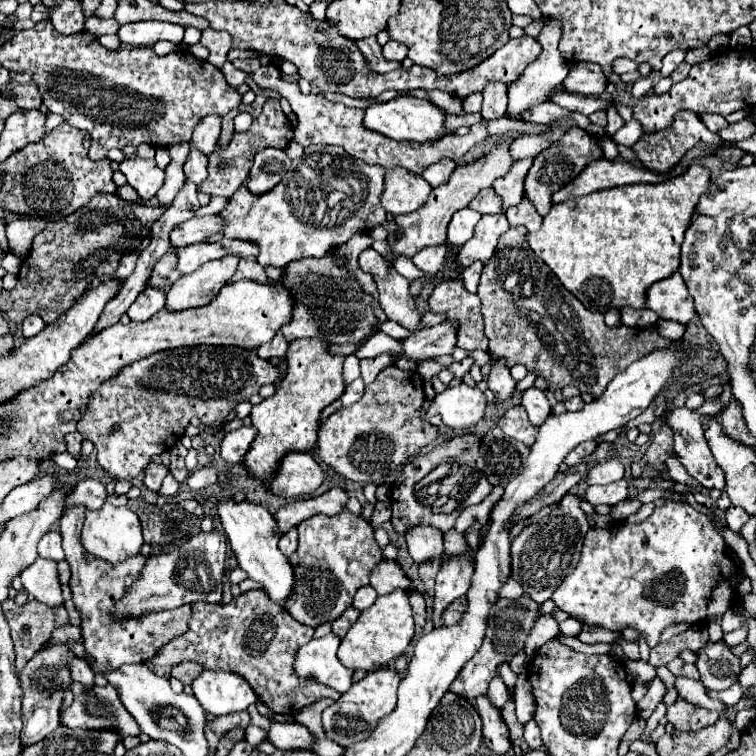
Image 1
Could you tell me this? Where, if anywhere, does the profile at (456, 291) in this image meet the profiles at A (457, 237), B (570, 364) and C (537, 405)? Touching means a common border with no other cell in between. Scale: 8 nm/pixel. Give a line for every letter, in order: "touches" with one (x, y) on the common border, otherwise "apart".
A: apart
B: touches (483, 320)
C: apart

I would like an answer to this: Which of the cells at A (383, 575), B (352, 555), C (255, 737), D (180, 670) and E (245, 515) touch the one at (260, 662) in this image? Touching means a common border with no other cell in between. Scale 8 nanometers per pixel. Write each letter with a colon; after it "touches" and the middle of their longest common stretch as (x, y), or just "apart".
A: apart
B: touches (296, 619)
C: apart
D: touches (186, 660)
E: touches (274, 602)

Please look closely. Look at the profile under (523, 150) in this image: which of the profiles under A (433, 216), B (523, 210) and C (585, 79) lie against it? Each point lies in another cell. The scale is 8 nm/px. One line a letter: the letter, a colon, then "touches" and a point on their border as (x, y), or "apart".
A: touches (508, 151)
B: apart
C: apart

